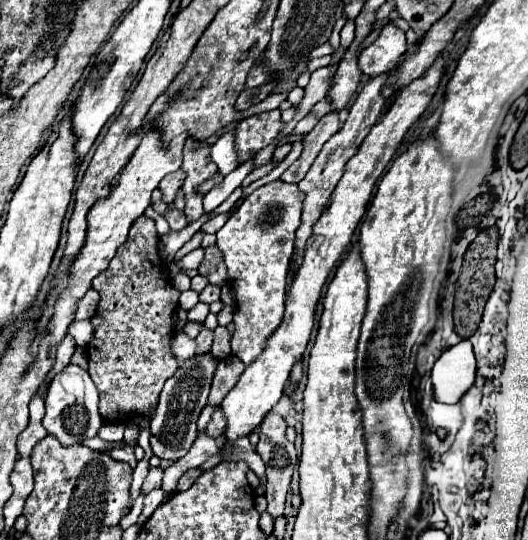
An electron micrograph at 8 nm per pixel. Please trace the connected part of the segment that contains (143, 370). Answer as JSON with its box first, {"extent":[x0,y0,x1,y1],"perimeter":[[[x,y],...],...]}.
{"extent":[85,215,181,423],"perimeter":[[[141,215],[131,225],[127,241],[117,249],[107,269],[93,279],[93,289],[99,291],[101,301],[97,313],[91,317],[93,337],[85,345],[85,351],[89,355],[89,375],[95,387],[99,389],[99,397],[101,397],[99,413],[109,423],[123,421],[133,413],[145,415],[147,411],[155,409],[163,383],[169,377],[173,377],[173,373],[179,367],[171,351],[171,339],[175,335],[173,315],[181,293],[171,285],[165,271],[167,271],[167,263],[159,255],[159,235],[155,231],[155,221]]]}

